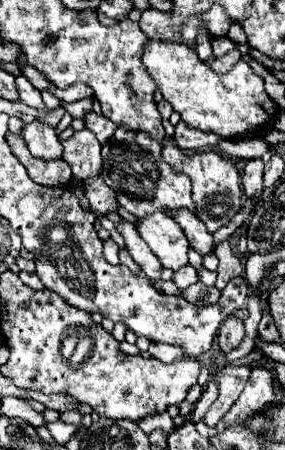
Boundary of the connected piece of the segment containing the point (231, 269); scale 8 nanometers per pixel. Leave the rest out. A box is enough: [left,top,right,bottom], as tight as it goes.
[214,241,244,290]

